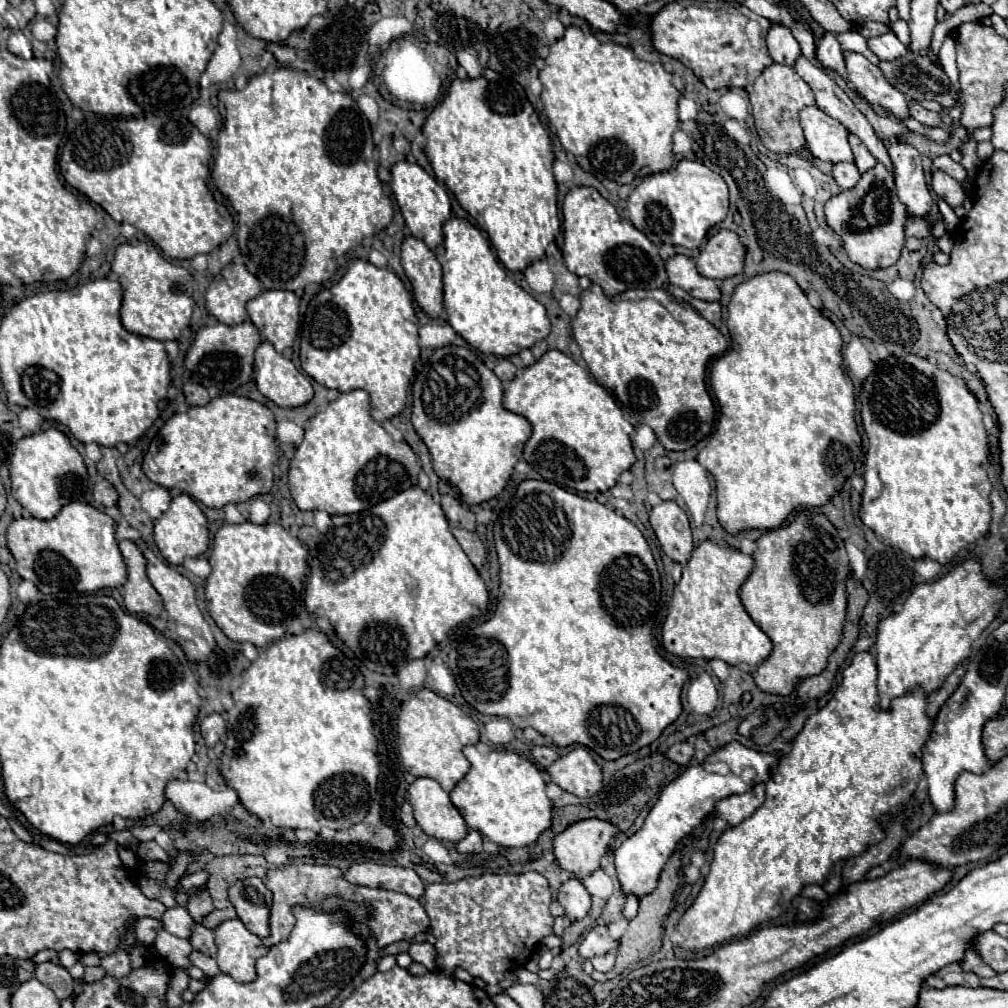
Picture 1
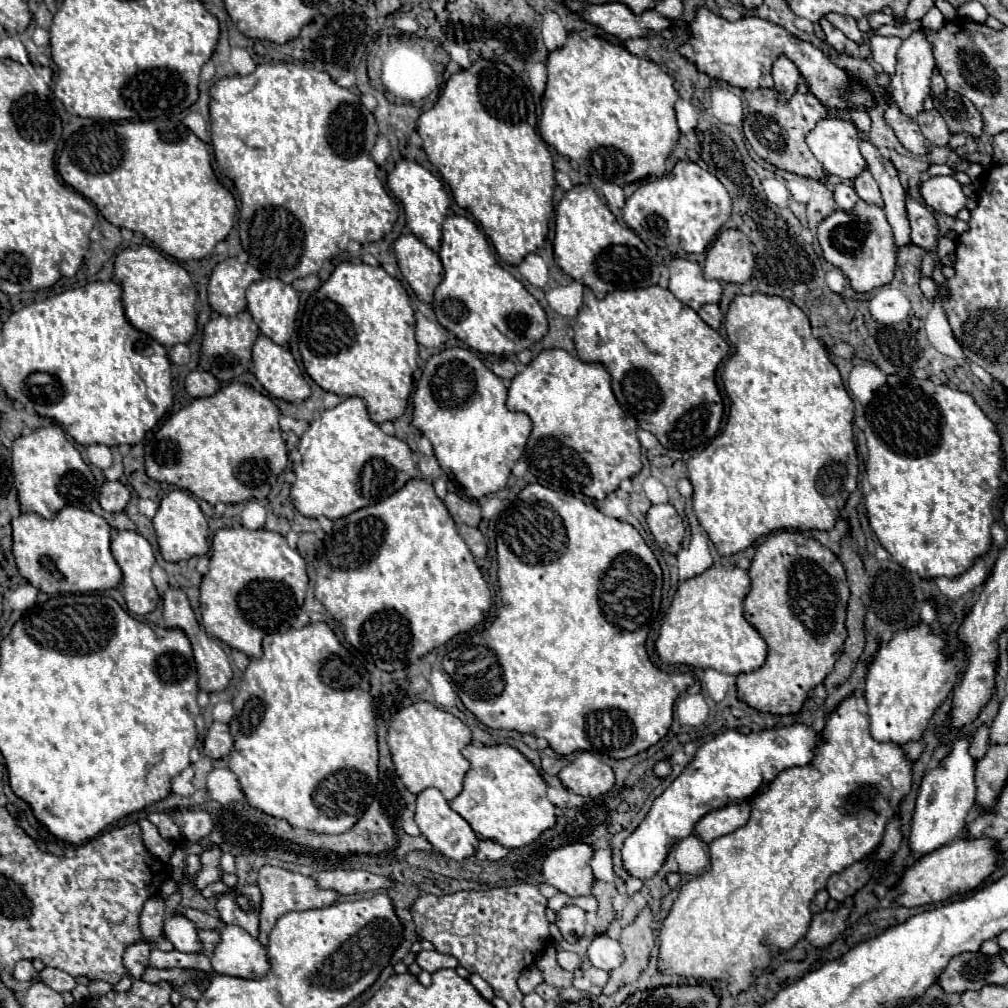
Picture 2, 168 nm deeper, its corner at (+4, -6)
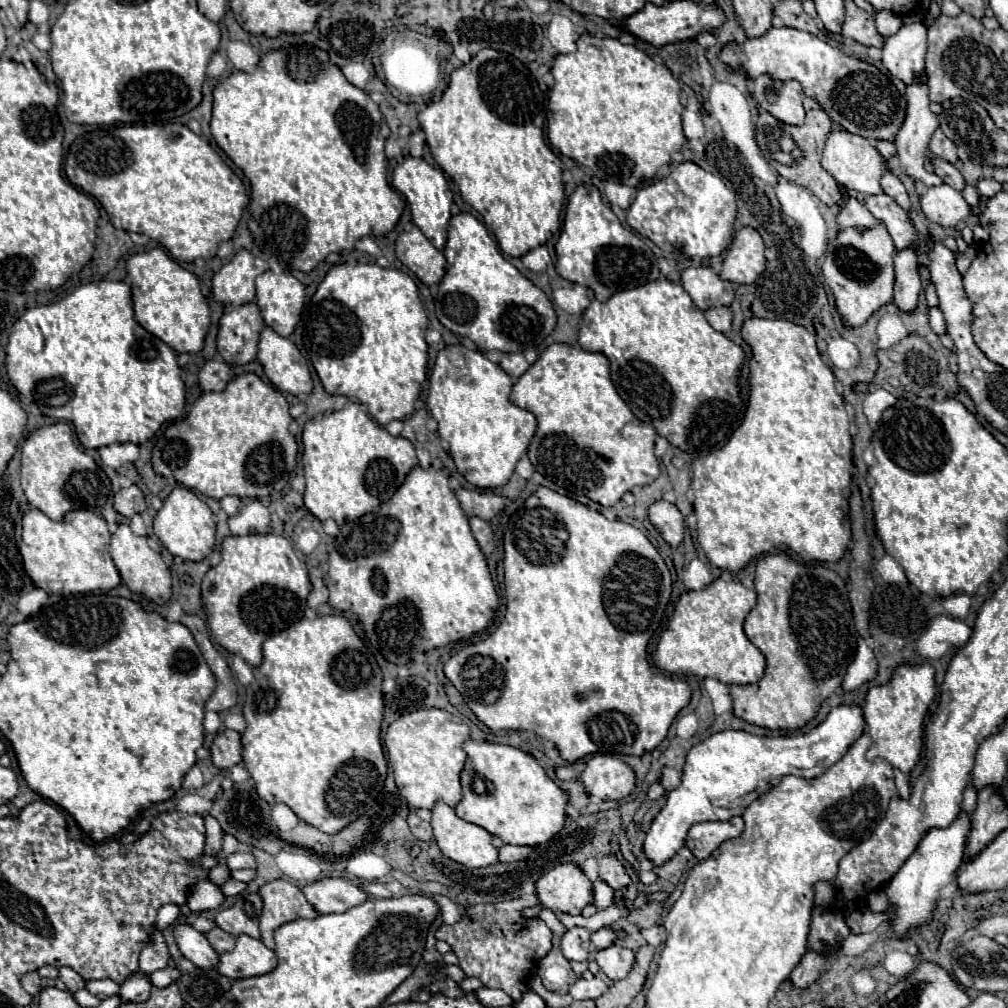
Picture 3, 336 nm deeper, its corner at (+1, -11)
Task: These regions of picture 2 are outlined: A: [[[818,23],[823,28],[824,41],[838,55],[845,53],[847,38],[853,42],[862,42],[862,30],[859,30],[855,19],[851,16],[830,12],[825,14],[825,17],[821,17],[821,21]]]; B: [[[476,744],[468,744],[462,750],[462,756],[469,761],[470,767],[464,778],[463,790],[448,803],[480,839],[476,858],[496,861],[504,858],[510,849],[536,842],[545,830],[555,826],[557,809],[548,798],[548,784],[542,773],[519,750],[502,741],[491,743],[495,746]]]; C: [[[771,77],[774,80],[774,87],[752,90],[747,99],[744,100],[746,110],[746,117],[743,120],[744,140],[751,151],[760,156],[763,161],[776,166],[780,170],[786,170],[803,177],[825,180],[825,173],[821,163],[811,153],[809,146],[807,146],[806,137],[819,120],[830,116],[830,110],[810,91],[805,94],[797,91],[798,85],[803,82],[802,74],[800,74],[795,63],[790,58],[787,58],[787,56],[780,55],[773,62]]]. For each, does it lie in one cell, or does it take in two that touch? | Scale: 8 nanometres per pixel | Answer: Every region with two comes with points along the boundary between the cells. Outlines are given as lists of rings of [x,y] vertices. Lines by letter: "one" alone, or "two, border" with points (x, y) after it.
A: two, border (823, 17), (835, 27), (847, 37)
B: two, border (480, 839), (492, 839), (509, 849)
C: two, border (775, 87), (778, 94), (784, 100), (796, 91)

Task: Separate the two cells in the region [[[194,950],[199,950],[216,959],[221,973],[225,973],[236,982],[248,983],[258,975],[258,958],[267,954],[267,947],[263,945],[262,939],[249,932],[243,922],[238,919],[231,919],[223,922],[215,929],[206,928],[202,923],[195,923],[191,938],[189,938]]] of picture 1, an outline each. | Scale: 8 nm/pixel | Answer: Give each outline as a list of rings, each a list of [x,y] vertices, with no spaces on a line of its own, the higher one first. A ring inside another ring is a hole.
[[[238,919],[223,922],[214,929],[214,934],[215,944],[218,948],[216,961],[221,973],[231,976],[236,982],[248,983],[255,980],[258,975],[258,958],[265,956],[268,951],[267,947],[263,945],[262,939],[249,932],[243,922]]]
[[[195,923],[191,938],[189,938],[194,950],[199,950],[216,959],[218,948],[215,944],[214,929],[206,928],[202,923]]]

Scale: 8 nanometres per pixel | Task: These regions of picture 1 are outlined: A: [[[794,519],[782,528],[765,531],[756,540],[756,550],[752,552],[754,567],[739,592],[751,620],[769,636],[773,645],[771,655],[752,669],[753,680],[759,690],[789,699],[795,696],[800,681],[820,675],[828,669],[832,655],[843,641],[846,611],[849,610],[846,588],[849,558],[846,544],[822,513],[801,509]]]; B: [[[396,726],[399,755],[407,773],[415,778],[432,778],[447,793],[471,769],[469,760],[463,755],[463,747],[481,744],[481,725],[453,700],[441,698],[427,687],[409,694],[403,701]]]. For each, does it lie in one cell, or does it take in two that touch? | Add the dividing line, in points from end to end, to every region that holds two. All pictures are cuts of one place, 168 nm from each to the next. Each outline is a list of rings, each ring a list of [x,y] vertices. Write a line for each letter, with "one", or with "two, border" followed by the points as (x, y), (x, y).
A: one
B: one

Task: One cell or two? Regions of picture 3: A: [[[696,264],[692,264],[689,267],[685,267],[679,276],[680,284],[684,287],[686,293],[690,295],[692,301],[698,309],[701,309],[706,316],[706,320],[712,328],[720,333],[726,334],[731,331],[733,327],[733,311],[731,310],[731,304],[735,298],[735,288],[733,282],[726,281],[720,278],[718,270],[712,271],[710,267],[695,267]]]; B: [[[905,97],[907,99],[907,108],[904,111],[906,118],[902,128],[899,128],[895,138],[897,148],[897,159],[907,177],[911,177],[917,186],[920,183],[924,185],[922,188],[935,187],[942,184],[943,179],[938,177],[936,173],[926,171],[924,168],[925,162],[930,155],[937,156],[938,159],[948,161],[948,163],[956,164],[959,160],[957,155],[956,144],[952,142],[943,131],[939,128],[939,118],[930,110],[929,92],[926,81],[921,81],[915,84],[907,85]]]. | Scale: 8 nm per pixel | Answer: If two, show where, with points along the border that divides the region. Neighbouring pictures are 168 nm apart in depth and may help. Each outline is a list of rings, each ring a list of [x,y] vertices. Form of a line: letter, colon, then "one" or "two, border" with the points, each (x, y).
A: two, border (730, 306), (713, 306), (703, 311)
B: two, border (938, 127), (929, 138), (928, 151), (930, 154)

